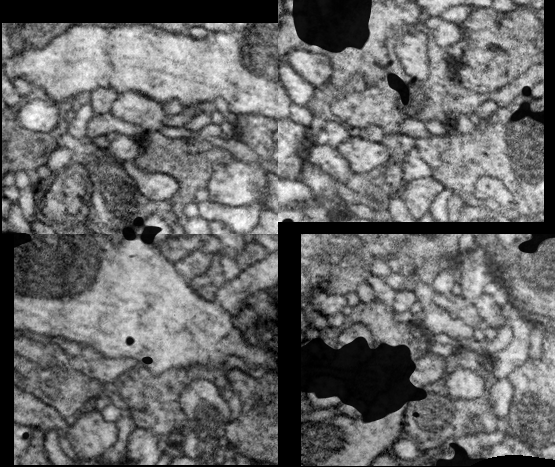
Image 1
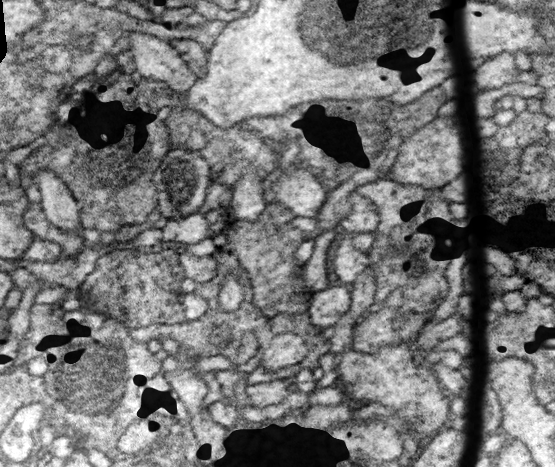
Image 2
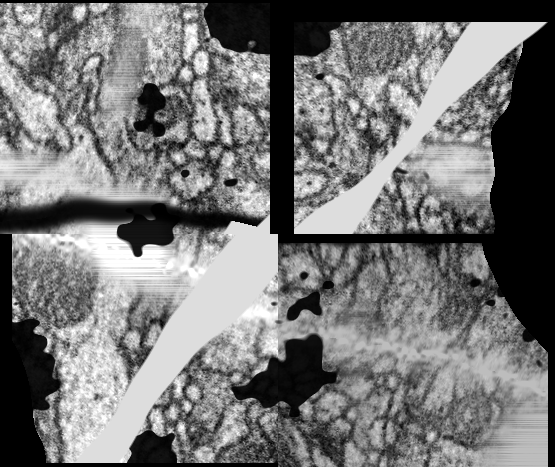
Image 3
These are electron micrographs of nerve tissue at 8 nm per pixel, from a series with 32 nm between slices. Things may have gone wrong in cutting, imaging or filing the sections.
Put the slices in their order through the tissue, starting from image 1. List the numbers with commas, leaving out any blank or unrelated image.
1, 3, 2

